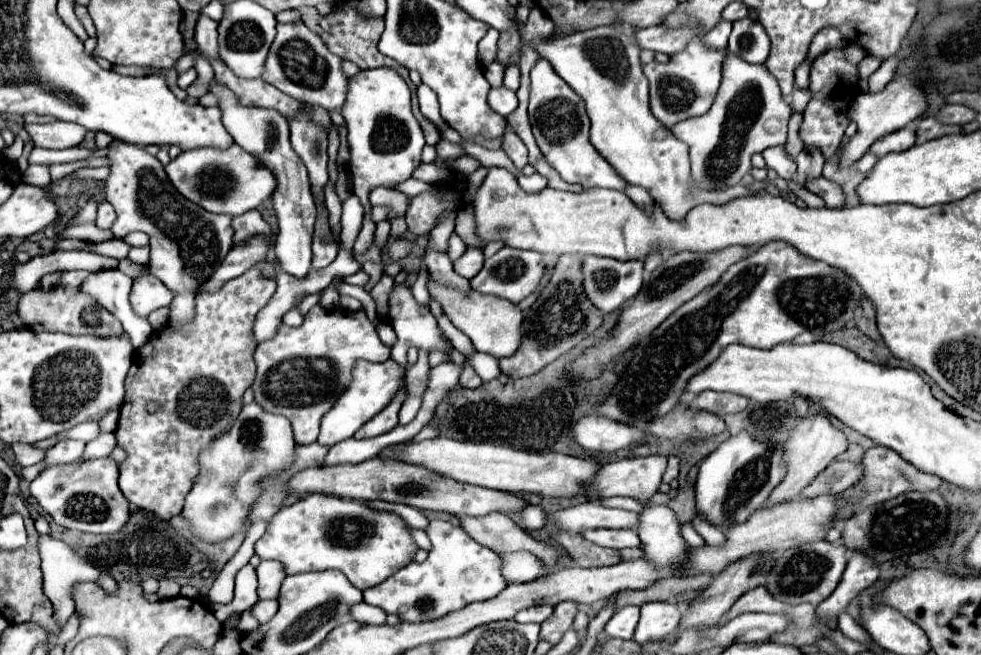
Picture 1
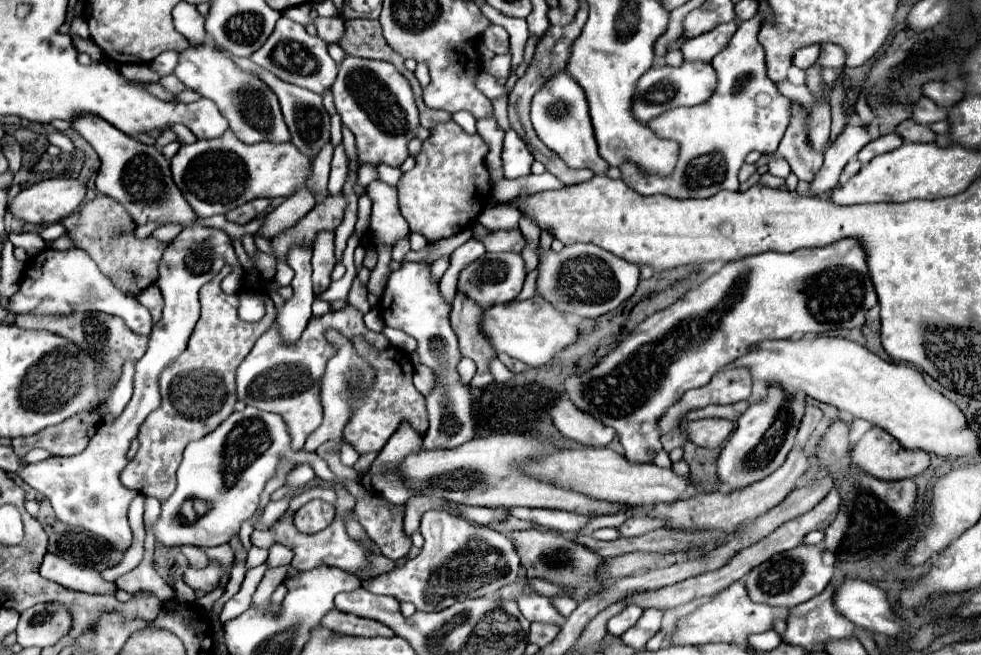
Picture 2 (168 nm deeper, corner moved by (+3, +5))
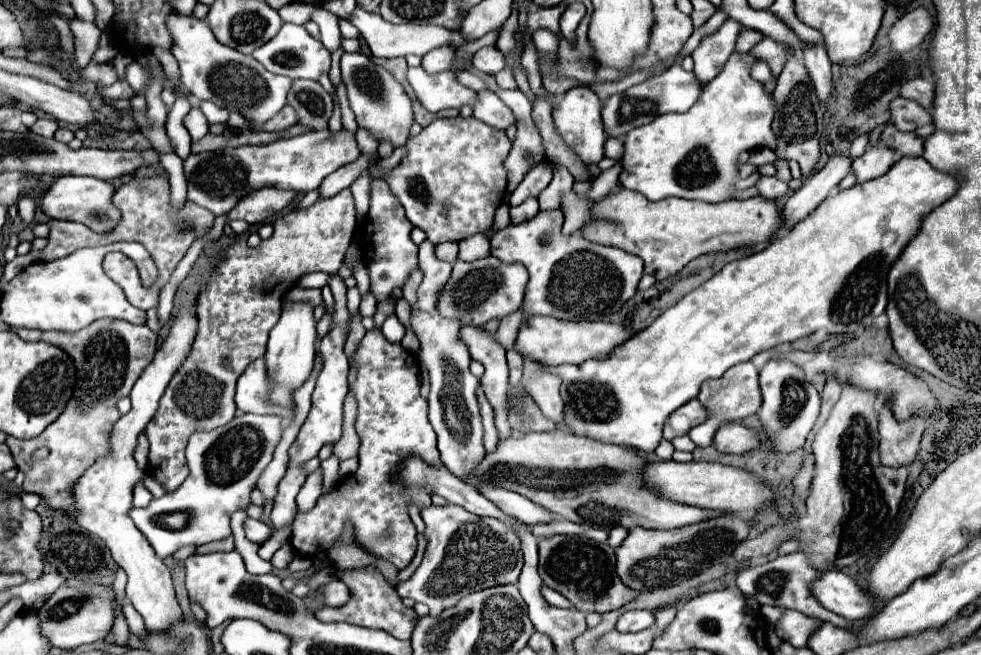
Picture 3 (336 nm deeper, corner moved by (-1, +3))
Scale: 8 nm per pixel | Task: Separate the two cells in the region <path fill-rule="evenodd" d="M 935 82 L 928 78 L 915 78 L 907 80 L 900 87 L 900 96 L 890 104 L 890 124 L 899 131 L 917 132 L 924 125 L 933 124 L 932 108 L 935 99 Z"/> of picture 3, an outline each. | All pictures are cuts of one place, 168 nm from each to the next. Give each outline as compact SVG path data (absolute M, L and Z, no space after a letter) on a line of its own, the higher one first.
M928 78L907 80L900 87L900 96L917 101L924 109L932 110L935 99L935 82Z
M899 96L890 104L890 124L899 131L917 132L924 125L933 124L932 112L917 101Z

